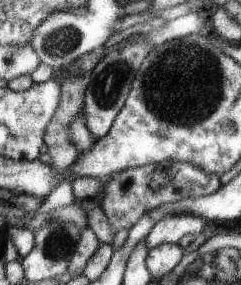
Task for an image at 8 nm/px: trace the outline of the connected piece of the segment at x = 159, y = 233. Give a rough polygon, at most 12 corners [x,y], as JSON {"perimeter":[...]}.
{"perimeter":[[191,213],[159,219],[143,241],[145,247],[176,243],[197,236],[205,219]]}

